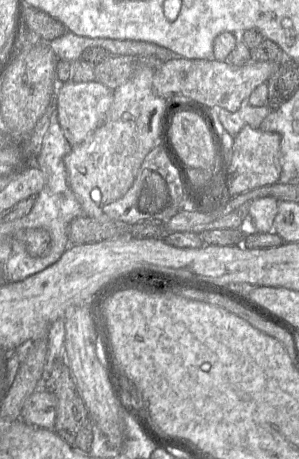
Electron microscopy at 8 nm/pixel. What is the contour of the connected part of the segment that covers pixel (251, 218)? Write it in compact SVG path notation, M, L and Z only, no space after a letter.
M273 197L259 198L252 202L249 207L249 212L246 216L245 223L243 223L239 228L229 228L229 229L240 229L246 233L267 233L273 230L273 222L275 216L278 212L278 200Z

